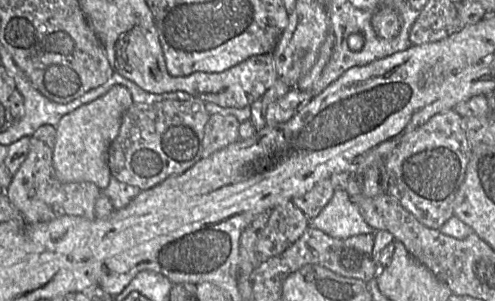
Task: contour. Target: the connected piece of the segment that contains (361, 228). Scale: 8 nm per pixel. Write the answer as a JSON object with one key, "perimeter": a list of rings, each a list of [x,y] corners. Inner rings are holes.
{"perimeter":[[[346,190],[334,192],[331,201],[311,221],[310,227],[337,239],[376,232],[365,222],[358,205],[351,202]]]}

